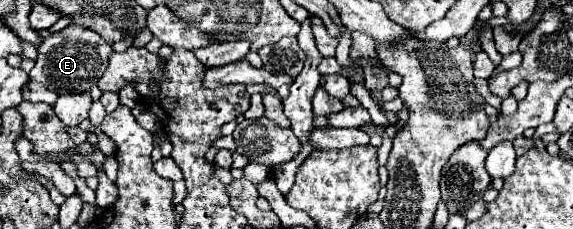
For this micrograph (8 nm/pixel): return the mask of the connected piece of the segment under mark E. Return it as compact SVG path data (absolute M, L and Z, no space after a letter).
M71 23L63 31L49 35L39 45L37 51L39 51L39 57L35 61L35 67L29 73L31 81L43 83L45 87L61 95L61 93L87 93L103 75L109 63L109 53L113 49L111 49L111 43L105 41L101 35L97 35L93 29Z

